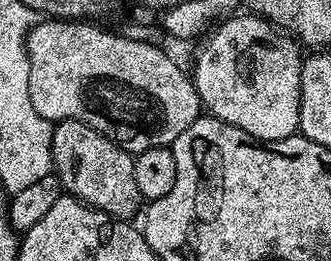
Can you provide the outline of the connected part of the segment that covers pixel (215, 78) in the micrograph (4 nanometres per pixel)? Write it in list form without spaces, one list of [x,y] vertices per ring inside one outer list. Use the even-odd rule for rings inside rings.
[[[241,16],[222,20],[206,39],[191,68],[193,85],[212,116],[247,131],[257,141],[287,139],[301,128],[302,46],[264,17]]]

